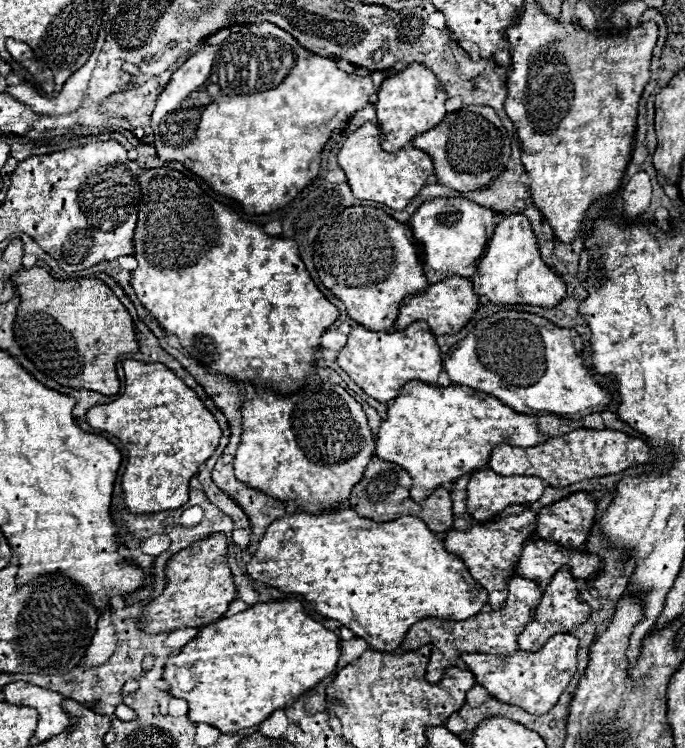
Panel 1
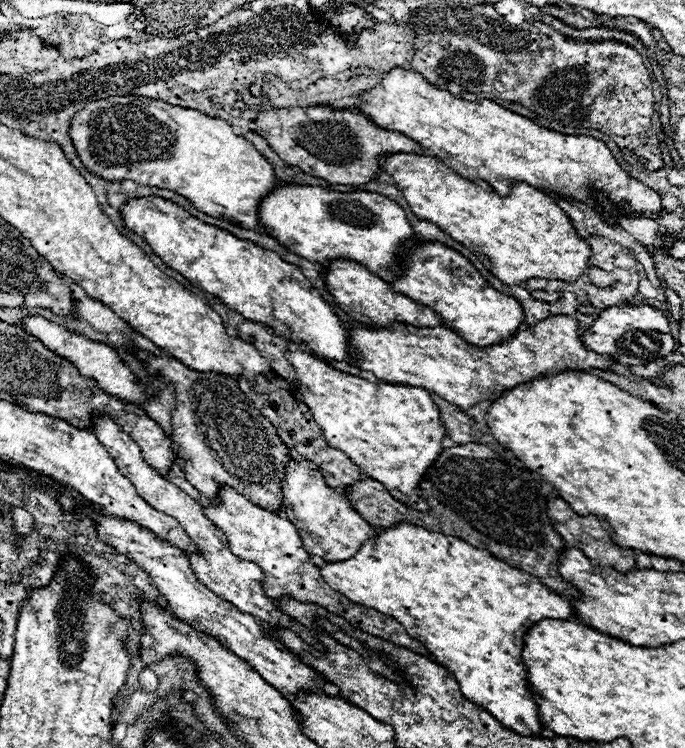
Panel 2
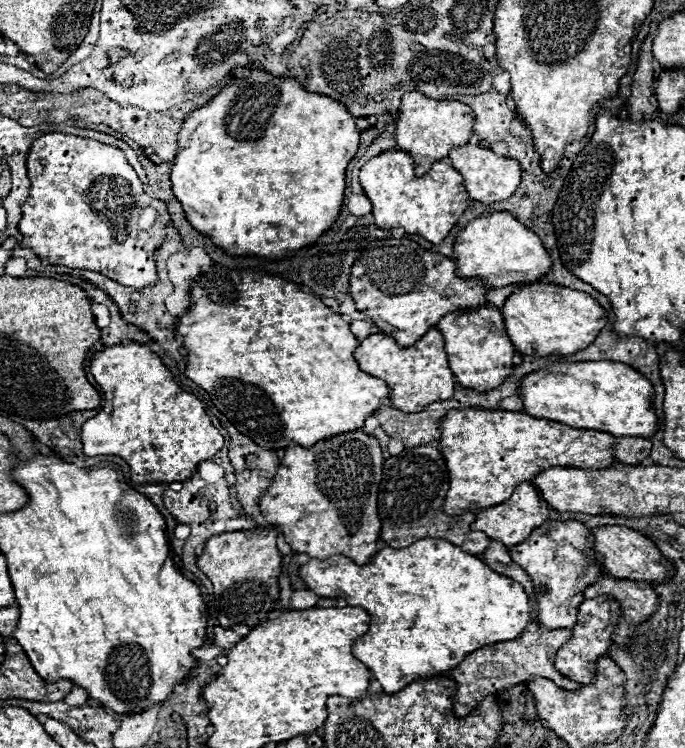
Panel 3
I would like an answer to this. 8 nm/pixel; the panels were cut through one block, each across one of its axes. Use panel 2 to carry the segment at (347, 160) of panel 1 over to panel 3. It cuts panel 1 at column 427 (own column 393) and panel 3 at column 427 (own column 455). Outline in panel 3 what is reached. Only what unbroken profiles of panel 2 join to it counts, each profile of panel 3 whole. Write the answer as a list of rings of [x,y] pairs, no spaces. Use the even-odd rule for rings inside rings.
[[[388,150],[370,158],[360,168],[360,184],[372,202],[372,216],[378,228],[404,228],[408,234],[420,234],[432,244],[440,244],[462,212],[468,208],[468,194],[462,176],[446,162],[436,162],[424,176],[414,176],[412,156],[404,150]]]

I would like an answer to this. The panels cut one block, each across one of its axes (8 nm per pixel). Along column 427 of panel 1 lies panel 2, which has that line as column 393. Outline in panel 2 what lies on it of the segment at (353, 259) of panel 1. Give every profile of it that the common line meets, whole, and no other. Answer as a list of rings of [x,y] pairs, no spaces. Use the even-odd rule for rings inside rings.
[[[422,240],[420,246],[424,248],[424,256],[418,256],[418,262],[406,262],[402,274],[396,280],[390,282],[390,286],[396,292],[416,300],[422,306],[432,308],[440,316],[440,320],[442,320],[442,324],[446,328],[450,328],[456,334],[460,334],[472,346],[492,346],[492,344],[498,344],[498,342],[506,340],[514,332],[518,332],[518,328],[524,322],[524,312],[520,308],[520,302],[516,302],[512,296],[506,296],[506,294],[498,292],[496,288],[492,288],[482,278],[482,274],[472,266],[472,262],[466,256],[462,256],[460,252],[448,248],[446,244]]]

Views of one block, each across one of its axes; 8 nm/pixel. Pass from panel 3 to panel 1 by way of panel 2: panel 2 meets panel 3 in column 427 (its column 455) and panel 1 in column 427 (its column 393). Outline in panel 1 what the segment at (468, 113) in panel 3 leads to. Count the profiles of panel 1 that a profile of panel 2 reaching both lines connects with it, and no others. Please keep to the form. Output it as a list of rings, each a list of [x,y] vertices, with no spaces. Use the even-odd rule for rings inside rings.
[[[408,64],[402,72],[386,78],[378,90],[378,100],[374,102],[378,114],[378,128],[382,132],[382,148],[386,152],[396,152],[408,146],[412,136],[428,132],[428,128],[440,124],[446,116],[446,100],[448,96],[444,92],[444,86],[422,64]]]

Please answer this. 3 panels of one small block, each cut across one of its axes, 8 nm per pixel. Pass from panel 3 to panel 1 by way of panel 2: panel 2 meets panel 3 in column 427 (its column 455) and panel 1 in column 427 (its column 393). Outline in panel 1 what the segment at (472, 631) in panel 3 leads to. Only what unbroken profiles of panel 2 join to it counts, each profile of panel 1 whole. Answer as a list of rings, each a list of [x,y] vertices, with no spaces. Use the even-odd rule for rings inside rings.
[[[338,506],[318,514],[296,512],[274,520],[266,528],[258,550],[252,554],[246,572],[266,586],[304,596],[314,604],[314,610],[320,616],[342,622],[342,626],[350,628],[358,638],[364,638],[372,650],[380,652],[398,648],[404,640],[404,632],[408,632],[416,620],[424,620],[428,616],[438,616],[442,620],[466,620],[468,616],[476,616],[476,612],[480,612],[488,602],[486,590],[474,582],[464,562],[446,552],[444,542],[428,530],[420,518],[402,516],[382,524],[358,516],[350,506]]]

